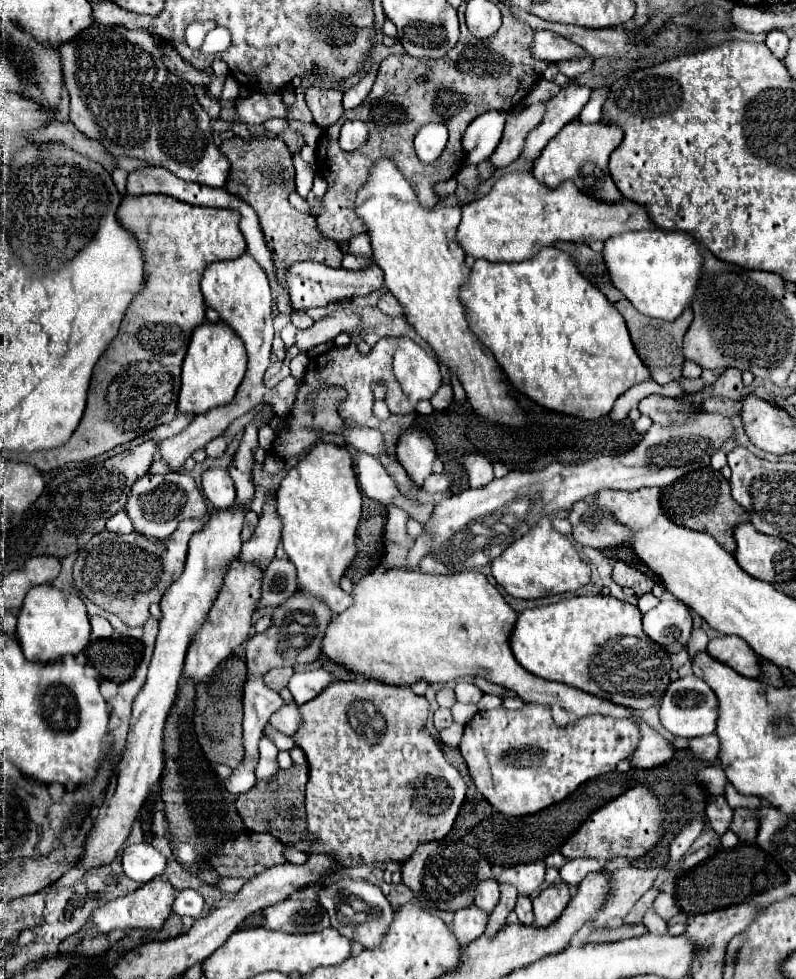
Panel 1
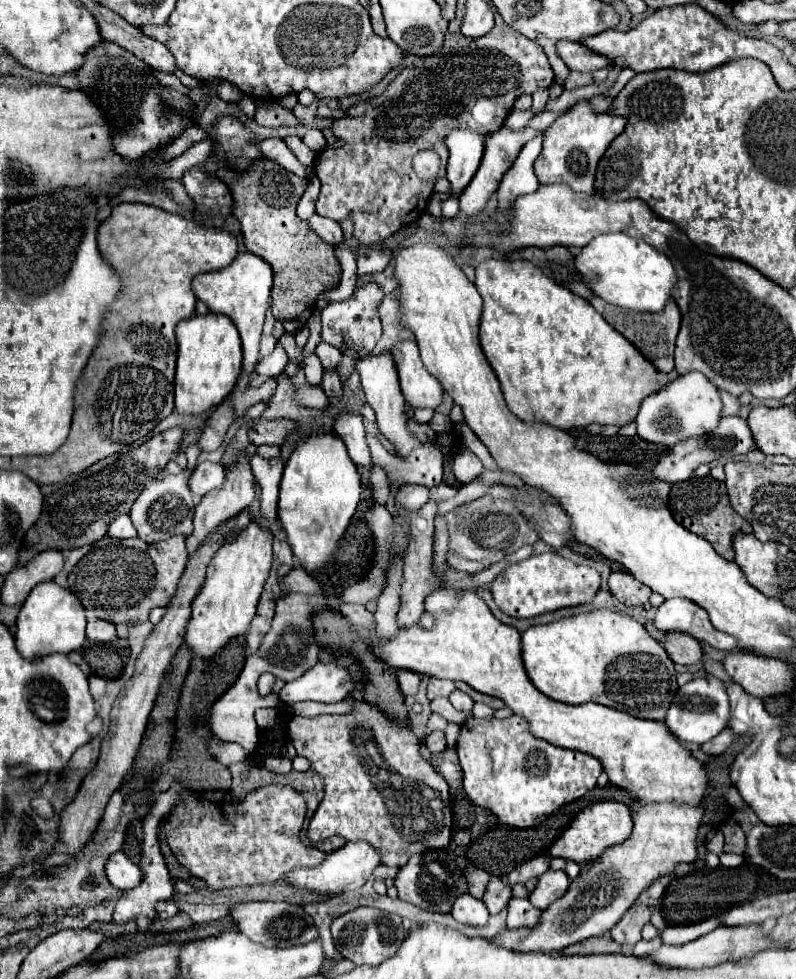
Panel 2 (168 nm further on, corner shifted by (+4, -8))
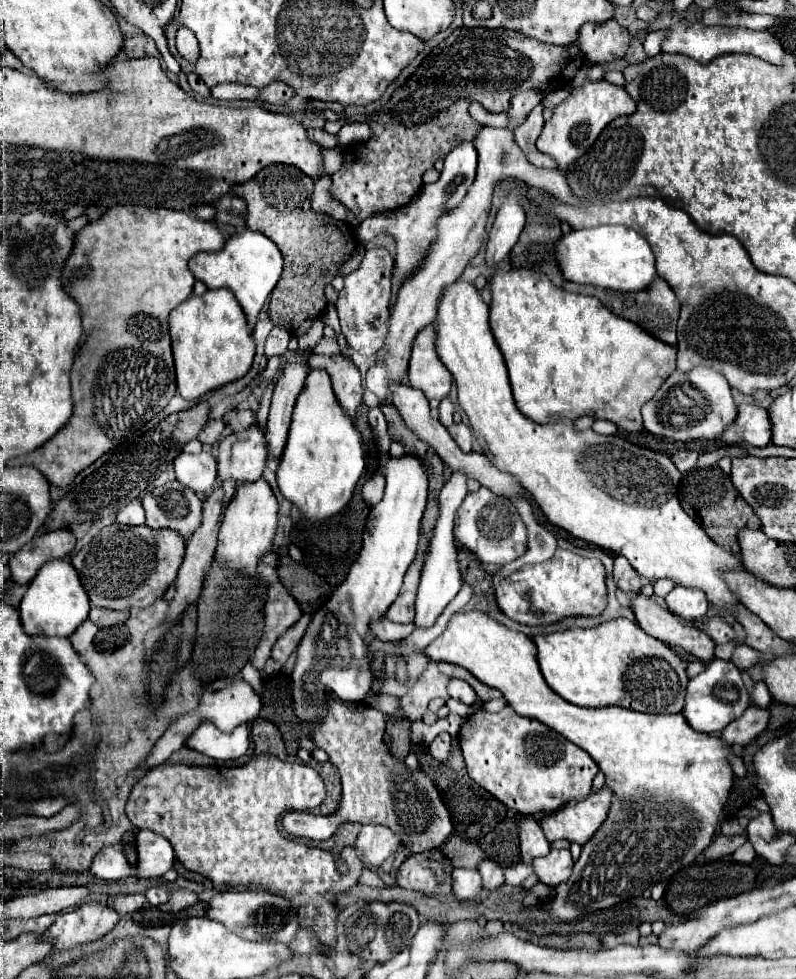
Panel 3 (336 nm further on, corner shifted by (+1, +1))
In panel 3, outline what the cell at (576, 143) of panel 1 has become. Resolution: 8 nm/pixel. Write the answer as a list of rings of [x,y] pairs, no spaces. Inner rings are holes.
[[[606,79],[600,81],[586,81],[580,87],[574,87],[570,95],[552,111],[552,119],[544,123],[544,129],[536,141],[538,151],[548,153],[556,159],[560,169],[568,169],[574,165],[574,161],[584,155],[592,143],[598,139],[600,131],[616,117],[620,115],[630,115],[634,113],[636,103],[634,99],[626,93],[624,87],[612,85]]]

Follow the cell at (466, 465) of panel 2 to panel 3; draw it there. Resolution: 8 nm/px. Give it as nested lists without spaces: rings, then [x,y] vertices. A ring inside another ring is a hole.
[[[452,423],[448,427],[448,433],[452,435],[452,439],[458,443],[458,447],[464,453],[472,451],[472,431],[470,431],[470,427],[466,427],[464,423]]]

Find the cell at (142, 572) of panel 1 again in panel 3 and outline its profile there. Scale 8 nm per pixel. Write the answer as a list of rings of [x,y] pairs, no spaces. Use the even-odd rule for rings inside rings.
[[[112,523],[72,555],[72,565],[76,567],[92,605],[124,611],[132,607],[144,609],[160,599],[176,579],[182,557],[184,539],[176,531],[152,531],[146,525],[130,527]]]

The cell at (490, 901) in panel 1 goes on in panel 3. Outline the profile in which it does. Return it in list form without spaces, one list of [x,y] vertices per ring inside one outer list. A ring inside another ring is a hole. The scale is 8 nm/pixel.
[[[456,831],[444,841],[444,845],[440,847],[440,851],[446,853],[446,857],[450,857],[450,861],[452,861],[454,867],[476,869],[478,861],[484,859],[484,851],[474,841],[464,839]]]

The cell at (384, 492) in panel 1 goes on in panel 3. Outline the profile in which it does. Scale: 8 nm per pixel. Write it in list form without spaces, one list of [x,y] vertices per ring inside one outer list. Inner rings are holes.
[[[310,355],[310,367],[322,367],[328,371],[332,379],[332,389],[340,401],[340,405],[354,417],[358,405],[362,403],[362,377],[358,367],[344,357],[338,355]]]

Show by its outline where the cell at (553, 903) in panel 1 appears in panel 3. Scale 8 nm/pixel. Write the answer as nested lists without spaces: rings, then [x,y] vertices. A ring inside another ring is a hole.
[[[552,849],[546,857],[534,859],[534,871],[540,883],[548,887],[556,887],[564,883],[572,875],[572,855],[568,849]]]

